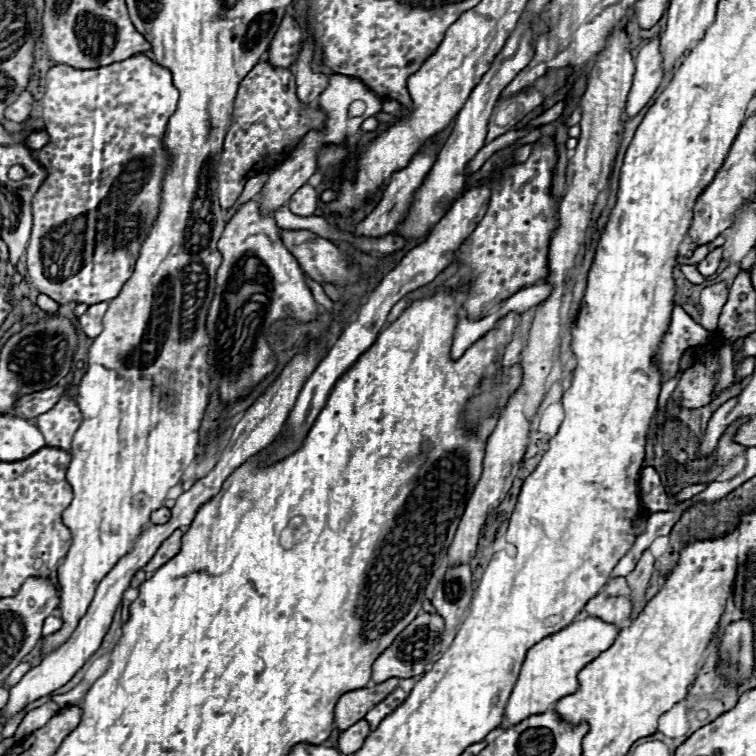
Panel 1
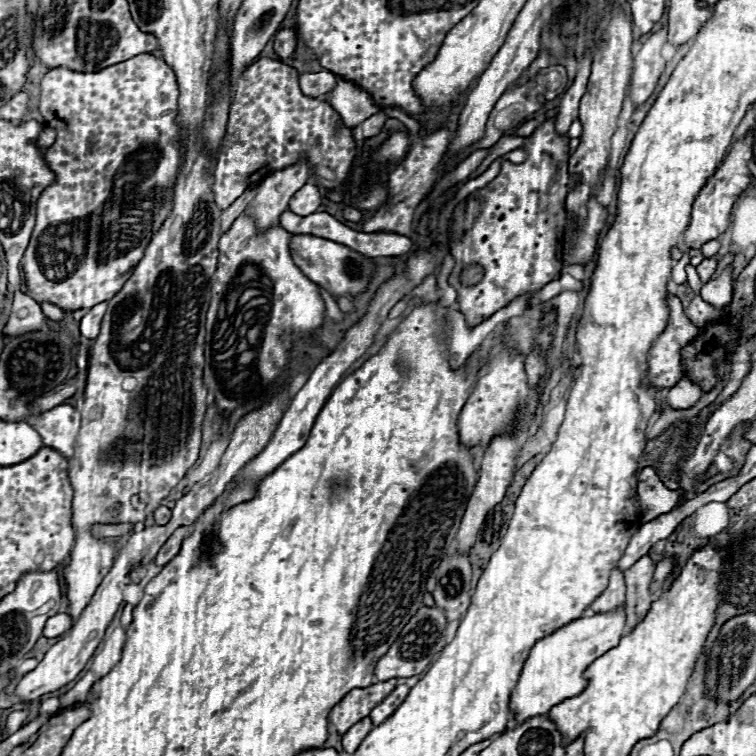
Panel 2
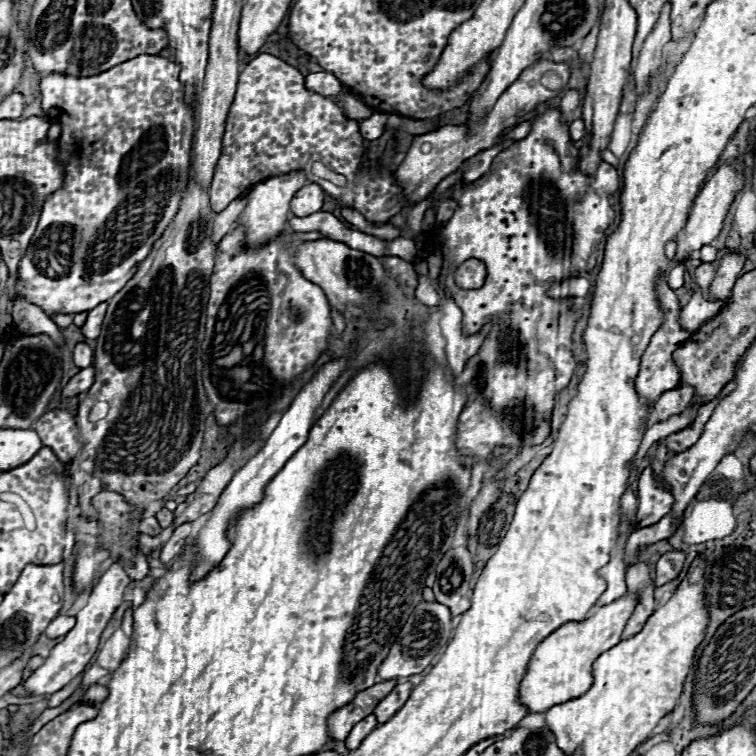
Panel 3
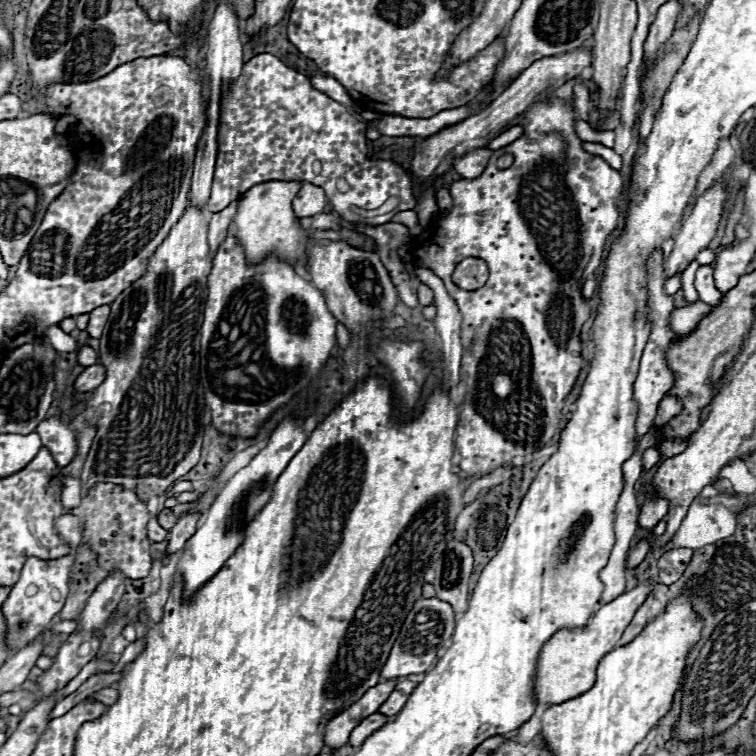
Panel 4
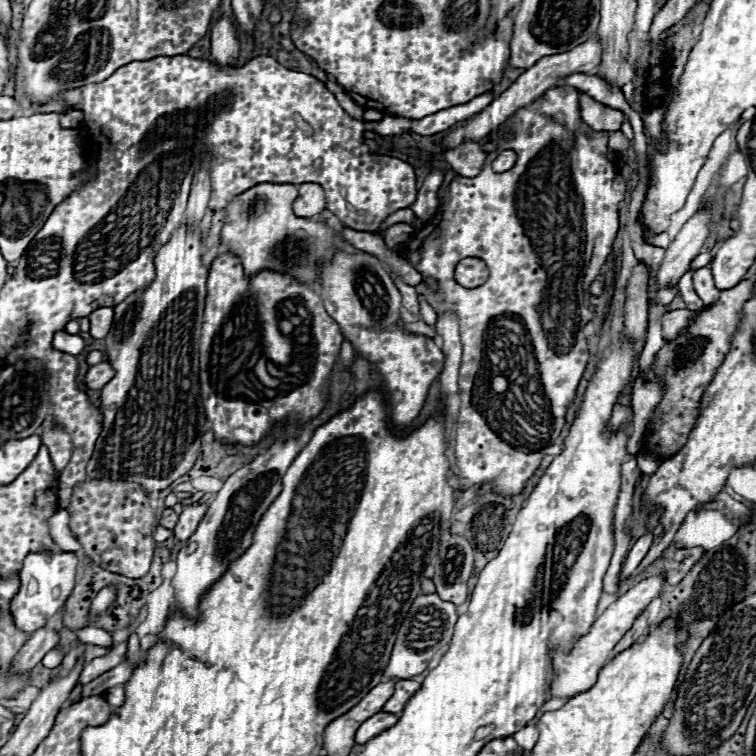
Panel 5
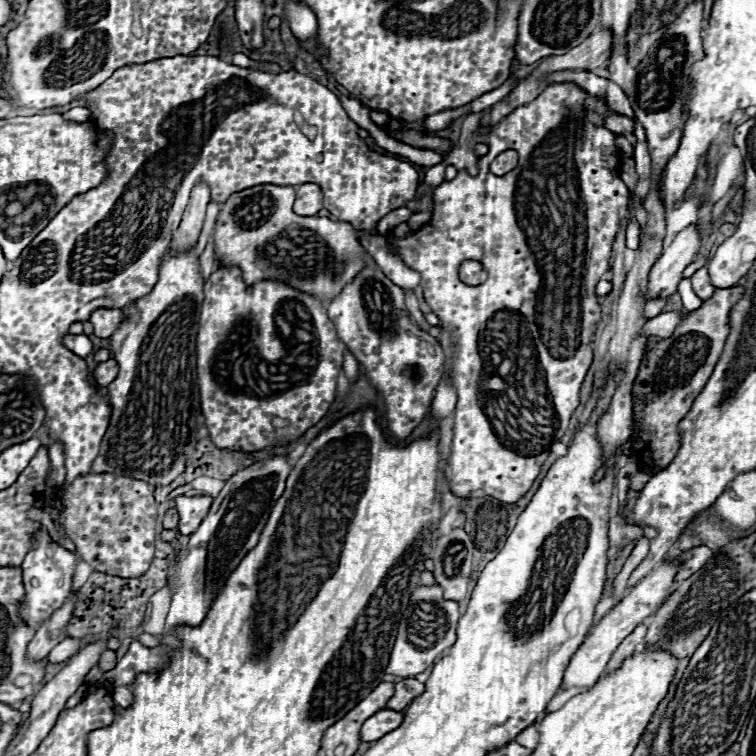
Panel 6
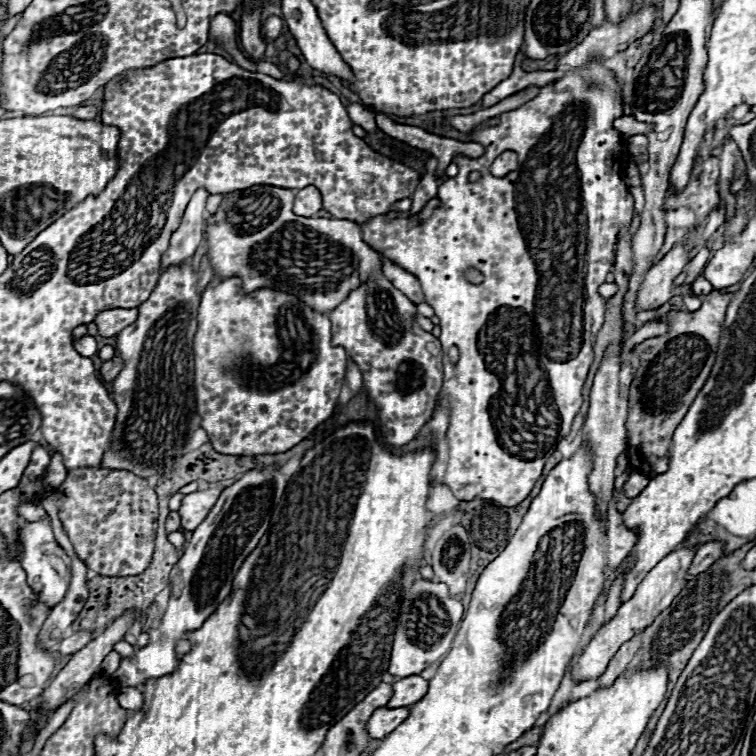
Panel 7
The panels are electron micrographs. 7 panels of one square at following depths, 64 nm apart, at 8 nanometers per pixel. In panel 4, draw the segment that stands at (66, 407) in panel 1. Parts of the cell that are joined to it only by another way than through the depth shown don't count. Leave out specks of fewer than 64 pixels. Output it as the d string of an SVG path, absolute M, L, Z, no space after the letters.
M48 418L38 424L36 432L42 438L42 444L52 452L56 464L60 468L68 466L72 458L76 456L76 434L74 430L64 422L64 418Z

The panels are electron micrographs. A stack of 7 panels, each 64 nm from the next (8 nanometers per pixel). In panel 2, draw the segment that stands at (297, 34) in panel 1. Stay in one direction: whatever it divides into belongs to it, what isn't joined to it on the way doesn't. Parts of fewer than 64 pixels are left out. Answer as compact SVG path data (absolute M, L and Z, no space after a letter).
M284 28L284 30L280 30L280 32L276 34L274 50L276 50L276 54L278 54L278 56L284 60L284 58L288 58L288 56L294 52L296 42L298 42L296 32L294 32L292 28Z

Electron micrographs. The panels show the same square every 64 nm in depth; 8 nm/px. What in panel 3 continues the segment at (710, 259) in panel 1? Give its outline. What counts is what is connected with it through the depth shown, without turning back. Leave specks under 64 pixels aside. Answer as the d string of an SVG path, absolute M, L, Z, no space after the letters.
M714 262L700 264L694 274L696 274L696 284L698 284L700 290L702 290L702 296L704 296L706 300L714 302L714 298L710 296L710 284L712 284L712 280L714 280Z

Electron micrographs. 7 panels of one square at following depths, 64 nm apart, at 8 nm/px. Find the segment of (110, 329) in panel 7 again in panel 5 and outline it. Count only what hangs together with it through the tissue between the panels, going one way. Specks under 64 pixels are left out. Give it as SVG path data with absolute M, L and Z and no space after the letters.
M98 308L90 316L90 334L94 338L104 338L114 322L114 308Z

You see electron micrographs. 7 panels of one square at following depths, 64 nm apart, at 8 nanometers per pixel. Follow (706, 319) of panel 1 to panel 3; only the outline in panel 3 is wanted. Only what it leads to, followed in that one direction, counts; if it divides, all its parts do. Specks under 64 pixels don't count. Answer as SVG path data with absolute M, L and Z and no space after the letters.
M732 252L732 254L724 254L720 258L720 264L716 266L716 276L714 282L710 286L710 292L716 300L728 300L732 294L732 288L744 268L746 262L746 254L742 252Z

